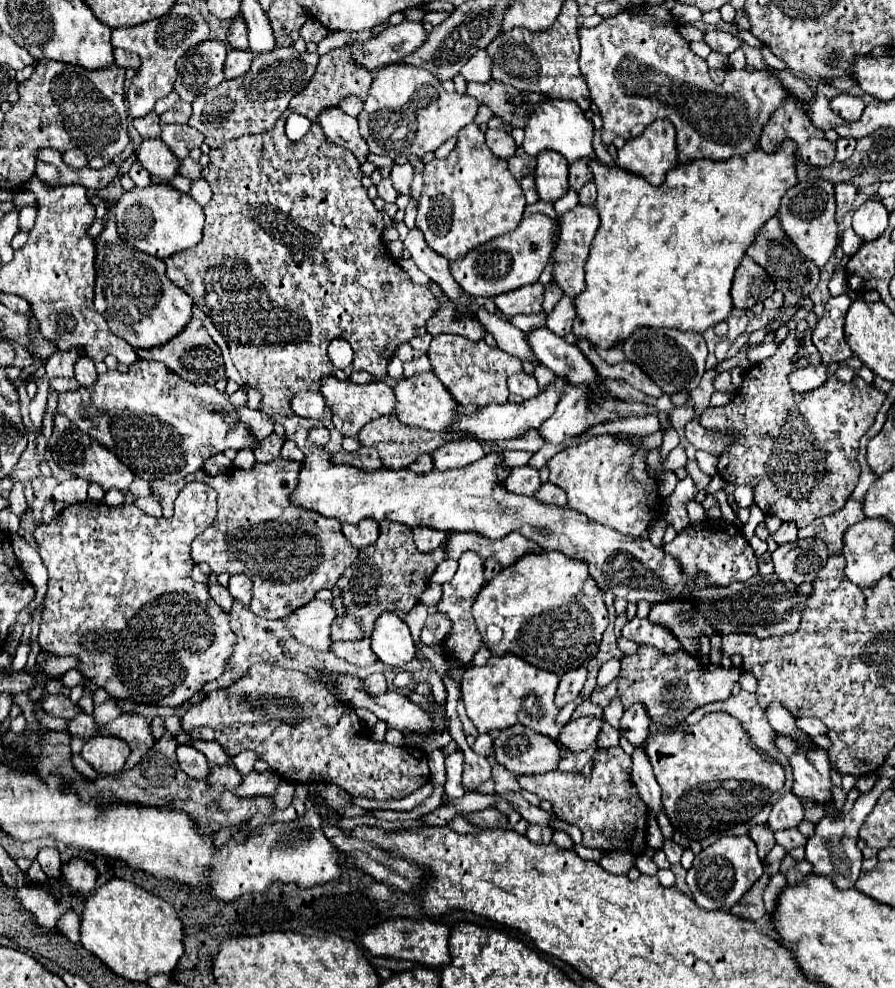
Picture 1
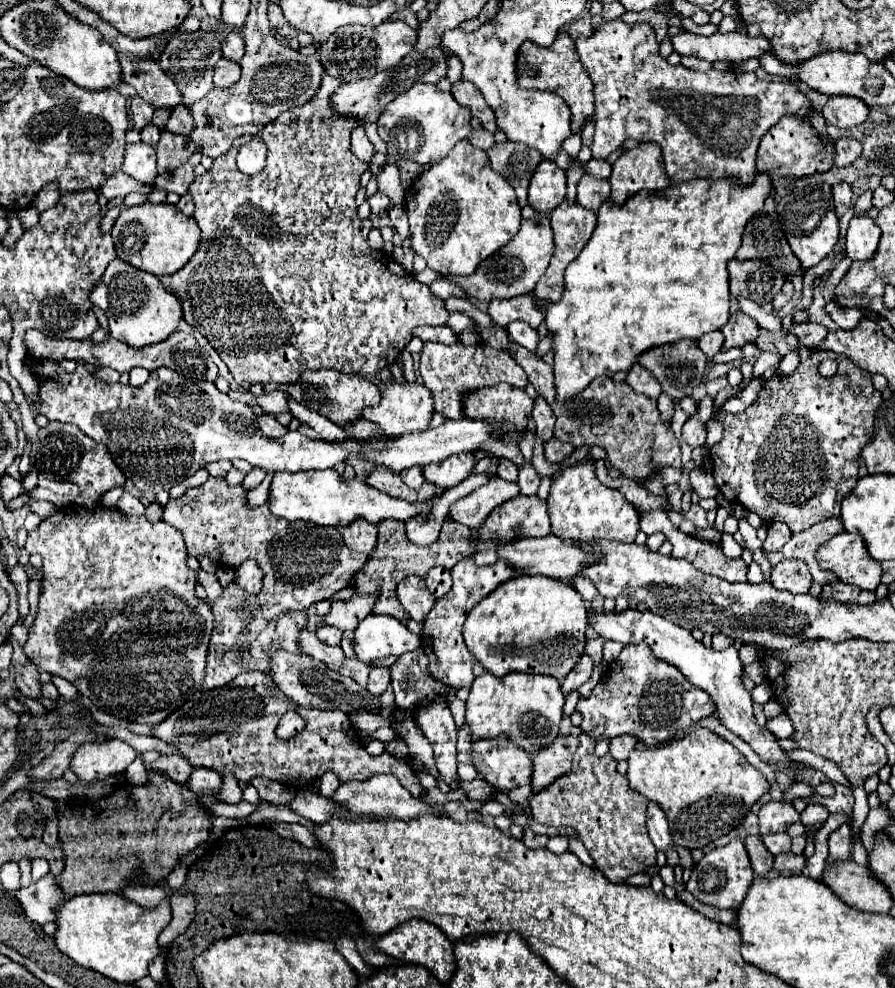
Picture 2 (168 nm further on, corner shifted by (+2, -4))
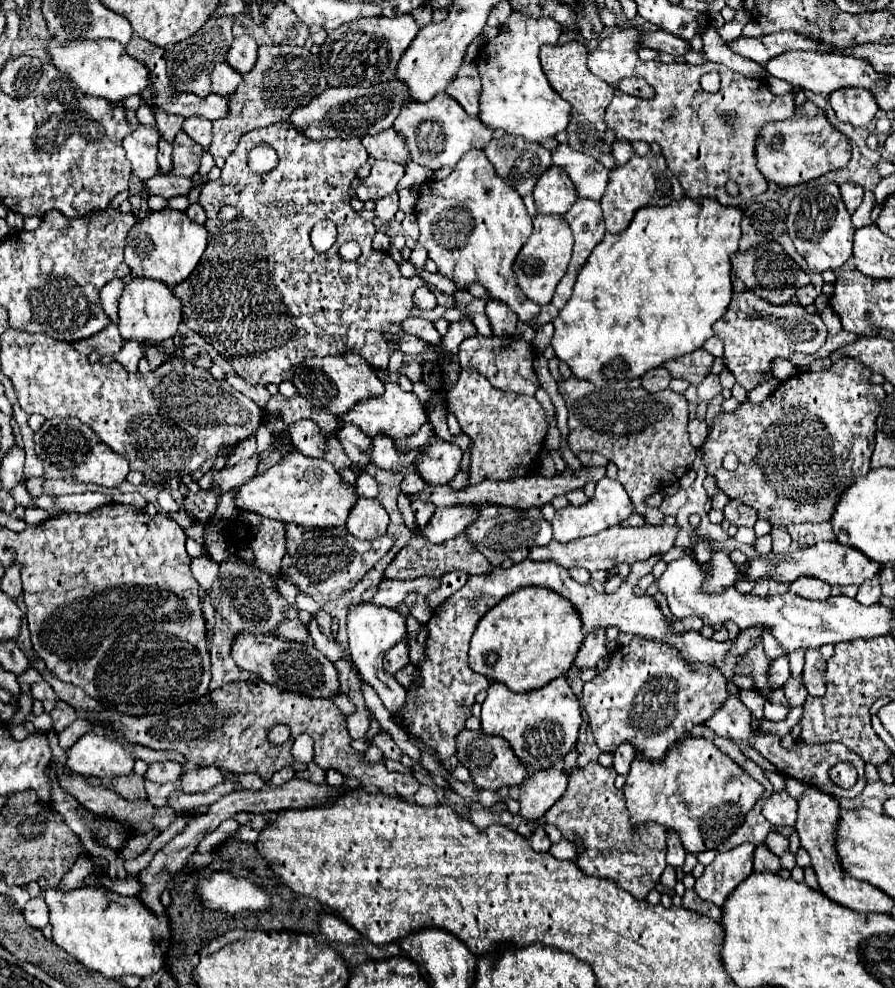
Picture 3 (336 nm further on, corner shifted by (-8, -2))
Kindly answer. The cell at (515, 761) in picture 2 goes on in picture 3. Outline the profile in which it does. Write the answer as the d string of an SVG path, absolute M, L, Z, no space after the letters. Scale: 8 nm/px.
M462 731L458 735L458 759L464 767L470 769L470 773L474 775L474 783L480 789L490 789L496 791L502 785L512 787L512 785L522 785L524 779L528 777L528 769L526 765L522 765L518 761L518 757L514 757L514 751L510 749L510 743L502 737L496 735L486 735L482 731Z

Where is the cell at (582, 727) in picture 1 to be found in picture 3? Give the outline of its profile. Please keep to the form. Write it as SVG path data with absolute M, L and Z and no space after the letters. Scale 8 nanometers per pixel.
M560 767L538 769L520 785L520 815L528 821L540 819L566 791L568 773Z

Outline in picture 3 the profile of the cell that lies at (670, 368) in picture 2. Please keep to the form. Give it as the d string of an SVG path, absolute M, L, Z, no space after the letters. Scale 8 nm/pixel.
M698 349L690 355L682 355L676 359L670 359L664 363L664 367L668 369L668 373L674 379L686 379L692 385L700 385L702 379L710 373L712 363L714 363L714 355L710 355L704 349Z

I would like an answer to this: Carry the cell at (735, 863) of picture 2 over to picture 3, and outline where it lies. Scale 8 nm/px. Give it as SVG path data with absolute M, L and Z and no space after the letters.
M742 843L730 851L718 853L716 859L704 869L704 875L696 881L694 891L702 899L722 907L728 895L754 871L752 861L754 861L752 843Z

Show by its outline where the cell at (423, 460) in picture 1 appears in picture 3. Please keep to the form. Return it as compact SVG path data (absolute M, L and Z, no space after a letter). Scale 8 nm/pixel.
M418 471L406 475L404 481L402 481L402 485L400 485L402 493L406 493L406 495L410 495L410 493L420 493L424 487L426 487L426 483L422 481L422 477L420 477Z

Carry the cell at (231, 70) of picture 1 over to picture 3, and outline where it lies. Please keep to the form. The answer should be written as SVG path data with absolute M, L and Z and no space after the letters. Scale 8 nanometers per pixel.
M226 61L218 63L212 71L212 93L230 95L234 93L240 81L242 81L242 75L236 69L232 69Z

